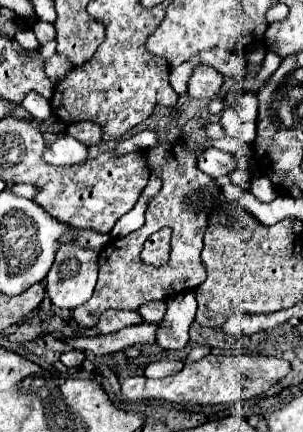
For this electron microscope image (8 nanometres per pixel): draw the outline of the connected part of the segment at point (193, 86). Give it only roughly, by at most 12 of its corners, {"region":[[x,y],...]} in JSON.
{"region":[[207,64],[189,76],[189,94],[213,98],[223,76]]}

